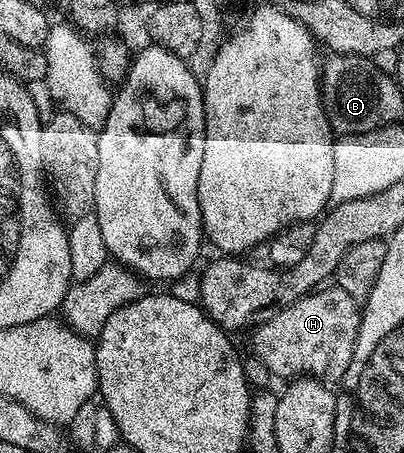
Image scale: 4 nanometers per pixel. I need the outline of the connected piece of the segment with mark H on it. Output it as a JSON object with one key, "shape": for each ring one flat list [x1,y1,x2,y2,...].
{"shape":[[322,286,291,306,284,307,273,319,260,324,252,332,253,351,271,374,278,375,284,381,298,377,340,381,345,378,355,353,361,328,361,312,359,304,347,297,341,287]]}

